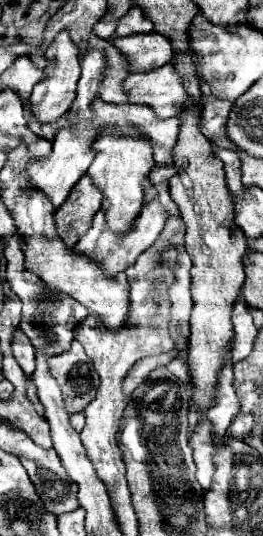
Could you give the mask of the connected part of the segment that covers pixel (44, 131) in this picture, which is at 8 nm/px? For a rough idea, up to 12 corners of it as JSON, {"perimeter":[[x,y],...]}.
{"perimeter":[[64,116],[52,124],[36,125],[29,128],[39,136],[53,141],[55,134],[68,126]]}

